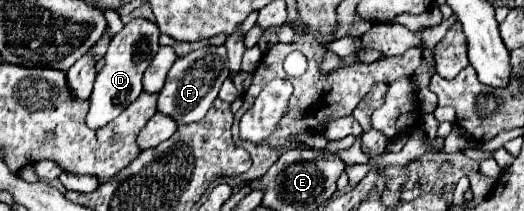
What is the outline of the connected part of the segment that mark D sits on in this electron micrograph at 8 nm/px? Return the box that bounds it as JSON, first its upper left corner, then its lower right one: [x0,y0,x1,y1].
[85,19,161,129]

